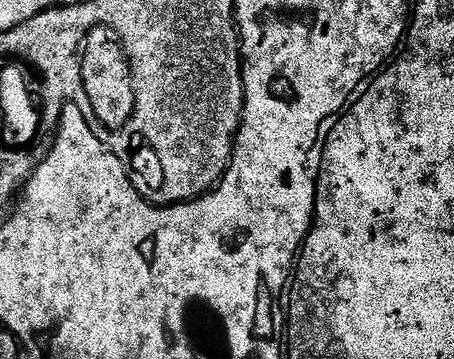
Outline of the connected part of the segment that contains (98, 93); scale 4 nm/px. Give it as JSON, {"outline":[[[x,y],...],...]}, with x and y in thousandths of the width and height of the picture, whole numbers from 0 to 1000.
{"outline":[[[222,72],[194,97],[181,136],[172,220],[194,265],[200,320],[211,320],[233,354],[247,357],[244,362],[273,357],[278,340],[291,331],[291,309],[300,304],[291,187],[282,181],[282,153],[273,148],[264,103],[244,78]]]}

